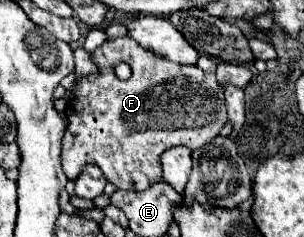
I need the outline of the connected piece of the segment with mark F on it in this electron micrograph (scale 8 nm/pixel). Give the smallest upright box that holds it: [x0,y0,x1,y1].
[62,37,226,191]

